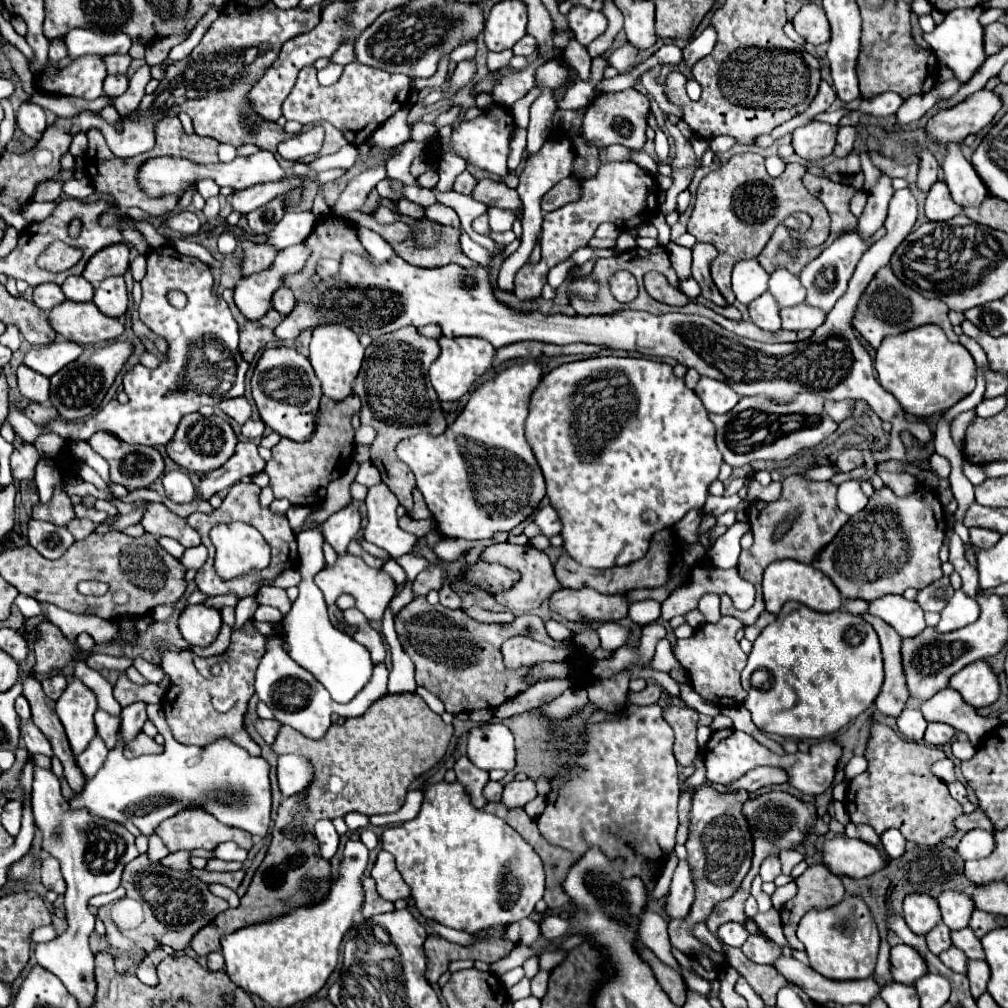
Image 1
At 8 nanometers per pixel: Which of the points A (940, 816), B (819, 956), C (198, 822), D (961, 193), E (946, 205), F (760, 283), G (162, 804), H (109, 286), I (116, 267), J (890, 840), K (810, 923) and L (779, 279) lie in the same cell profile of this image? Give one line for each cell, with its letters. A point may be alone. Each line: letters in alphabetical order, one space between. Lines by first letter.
A
B K
C
D
E
F
G
H
I
J
L

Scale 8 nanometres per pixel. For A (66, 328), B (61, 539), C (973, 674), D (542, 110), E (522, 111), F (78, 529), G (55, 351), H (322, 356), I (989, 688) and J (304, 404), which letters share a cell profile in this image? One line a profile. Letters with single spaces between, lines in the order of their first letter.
A
B
C I
D
E
F
G
H
J

